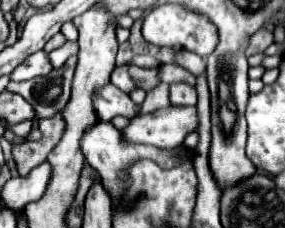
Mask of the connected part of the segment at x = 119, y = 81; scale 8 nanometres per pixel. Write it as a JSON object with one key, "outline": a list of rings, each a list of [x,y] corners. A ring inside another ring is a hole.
{"outline":[[[126,66],[116,67],[111,73],[110,81],[116,88],[120,88],[126,94],[130,94],[136,88]]]}

